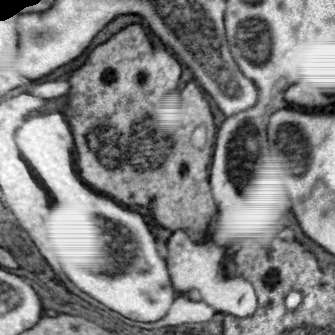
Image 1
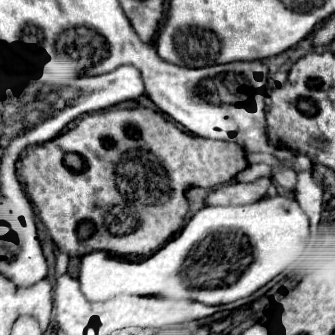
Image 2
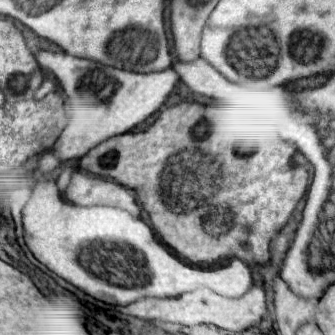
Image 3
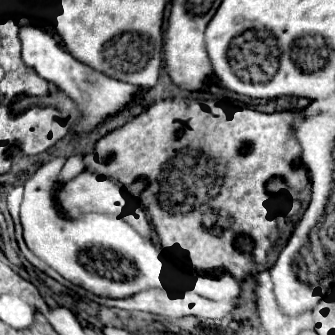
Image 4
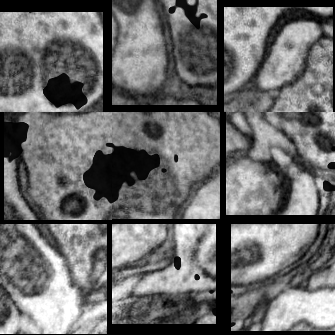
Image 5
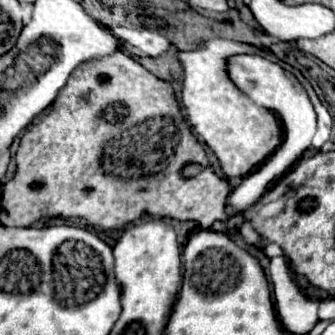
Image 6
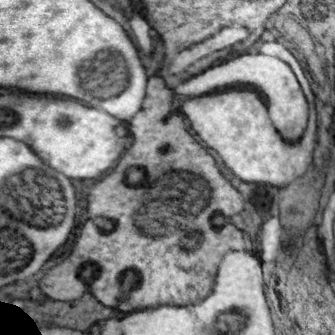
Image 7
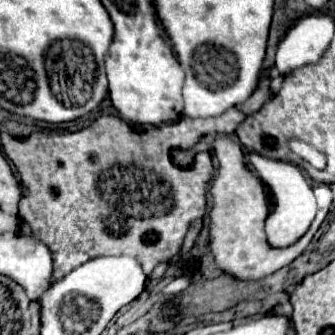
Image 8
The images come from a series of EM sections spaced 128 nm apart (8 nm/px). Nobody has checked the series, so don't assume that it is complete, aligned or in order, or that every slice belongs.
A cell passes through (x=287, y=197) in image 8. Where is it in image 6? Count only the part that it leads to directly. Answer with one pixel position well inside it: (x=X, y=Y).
(x=267, y=83)

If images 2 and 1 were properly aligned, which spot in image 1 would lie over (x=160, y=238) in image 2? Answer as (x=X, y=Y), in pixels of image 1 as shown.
(x=99, y=184)

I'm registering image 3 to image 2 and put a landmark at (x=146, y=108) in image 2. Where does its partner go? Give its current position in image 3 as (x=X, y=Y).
(x=188, y=108)

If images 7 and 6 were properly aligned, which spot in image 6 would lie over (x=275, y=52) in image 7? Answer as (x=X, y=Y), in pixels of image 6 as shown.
(x=320, y=130)

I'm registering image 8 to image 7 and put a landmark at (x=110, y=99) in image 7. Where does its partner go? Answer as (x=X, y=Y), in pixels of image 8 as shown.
(x=197, y=83)

